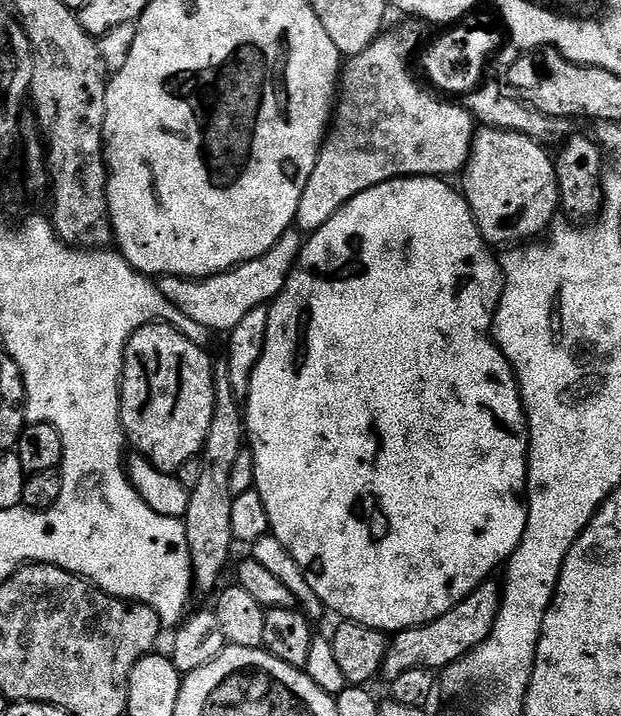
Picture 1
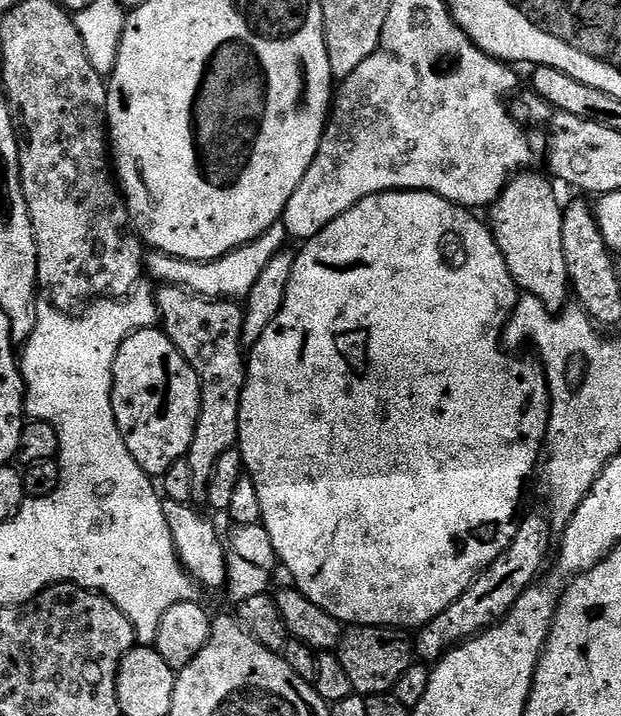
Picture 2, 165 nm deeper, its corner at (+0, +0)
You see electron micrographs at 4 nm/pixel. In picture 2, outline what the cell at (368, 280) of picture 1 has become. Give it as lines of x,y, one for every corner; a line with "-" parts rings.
401,190
401,191
399,191
399,192
379,192
379,193
378,193
378,194
374,194
374,195
373,195
373,196
367,196
367,197
366,197
366,198
362,198
362,199
361,199
361,200
359,200
359,201
358,201
358,202
357,202
357,203
356,203
356,205
355,205
355,206
354,206
354,207
352,207
352,209
350,209
350,210
349,210
349,211
348,211
348,212
344,212
344,213
343,213
343,214
341,214
341,215
340,215
340,217
339,217
339,218
337,218
337,220
335,220
335,221
334,221
334,222
330,222
330,226
326,226
326,227
325,227
325,228
324,228
324,229
323,229
323,230
321,230
321,232
319,232
319,233
318,233
318,235
316,235
316,236
315,236
315,237
314,237
314,238
310,238
310,239
309,239
309,240
306,240
306,241
303,241
303,244
302,244
302,247
301,247
301,248
304,248
304,249
302,249
302,250
301,250
301,249
299,249
299,251
297,251
297,252
296,252
296,261
295,261
295,262
294,262
294,266
293,266
293,267
292,267
292,273
291,273
291,274
290,274
290,286
286,286
286,302
282,302
282,310
278,310
278,318
274,318
274,322
270,322
270,326
266,326
266,334
262,334
262,338
258,338
258,342
257,342
257,343
256,343
256,344
253,344
253,345
251,345
251,348
250,348
250,355
249,355
249,356
248,356
248,357
247,357
247,360
246,360
246,367
247,367
247,369
248,369
248,377
247,377
247,378
246,378
246,382
245,382
245,383
244,383
244,389
243,389
243,390
242,390
242,402
241,402
241,403
240,403
240,439
239,439
239,441
238,441
238,447
239,447
239,449
240,449
240,453
241,453
241,454
242,454
242,458
243,458
243,459
244,459
244,470
245,470
245,473
246,473
246,475
248,475
248,477
249,477
249,478
251,478
251,479
252,479
252,481
253,481
253,482
254,482
254,486
255,486
255,488
257,488
257,490
258,490
258,502
259,502
259,504
260,504
260,505
261,505
261,506
262,506
262,514
261,514
261,515
260,515
260,518
261,518
261,521
262,521
262,523
263,523
263,525
264,525
264,528
265,528
265,530
267,530
267,531
268,531
268,533
269,533
269,534
270,534
270,542
274,542
274,550
275,550
275,551
276,551
276,559
277,559
277,561
279,561
279,563
280,563
280,564
281,564
281,565
282,565
282,568
283,568
283,564
284,564
284,568
285,568
285,570
286,570
286,571
288,571
288,572
289,572
289,574
290,574
290,575
292,575
292,580
291,580
291,583
292,583
292,584
293,584
293,585
294,585
294,587
295,587
295,588
297,588
297,590
298,590
298,591
299,591
299,592
300,592
300,593
301,593
301,594
302,594
302,595
303,595
303,596
305,596
305,597
306,597
306,598
310,598
310,602
314,602
314,606
322,606
322,610
326,610
326,614
330,614
330,615
331,615
331,616
333,616
333,617
334,617
334,618
338,618
338,619
339,619
339,620
340,620
340,622
341,622
341,625
344,625
344,626
363,626
363,627
366,627
366,628
398,628
398,629
403,629
403,630
419,630
419,629
421,629
421,628
423,628
423,627
424,627
424,625
425,625
425,624
428,624
428,623
430,623
430,622
431,622
431,621
432,621
432,620
433,620
433,619
434,619
434,618
438,618
438,614
442,614
442,613
443,613
443,612
445,612
445,611
446,611
446,610
447,610
447,609
448,609
448,607
450,607
450,606
451,606
451,605
452,605
452,604
453,604
453,603
454,603
454,602
458,602
458,598
462,598
462,594
463,594
463,593
464,593
464,591
466,591
466,590
467,590
467,589
468,589
468,588
469,588
469,586
471,586
471,585
472,585
472,583
473,583
473,582
474,582
474,581
475,581
475,580
476,580
476,578
477,578
477,576
479,576
479,575
480,575
480,573
481,573
481,572
483,572
483,571
484,571
484,569
485,569
485,568
489,568
489,567
490,567
490,566
491,566
491,564
492,564
492,563
493,563
493,562
494,562
494,561
495,561
495,560
497,560
497,559
498,559
498,557
499,557
499,556
500,556
500,555
502,555
502,554
503,554
503,553
504,553
504,552
505,552
505,550
506,550
506,549
508,549
508,547
509,547
509,546
510,546
510,542
511,542
511,541
512,541
512,539
513,539
513,538
514,538
514,534
515,534
515,533
516,533
516,529
517,529
517,527
518,527
518,524
517,524
517,520
518,520
518,515
517,515
517,516
516,516
516,511
518,511
518,510
519,510
519,508
520,508
520,499
522,499
522,498
523,498
523,496
524,496
524,483
526,483
526,482
527,482
527,480
528,480
528,479
530,479
530,478
531,478
531,476
532,476
532,471
534,471
534,472
533,472
533,476
534,476
534,473
535,473
535,472
536,472
536,471
537,471
537,468
538,468
538,461
539,461
539,460
540,460
540,459
541,459
541,456
542,456
542,449
543,449
543,448
544,448
544,447
545,447
545,444
546,444
546,441
547,441
547,438
548,438
548,409
549,409
549,407
550,407
550,405
549,405
549,402
548,402
548,379
547,379
547,378
546,378
546,377
544,377
544,370
543,370
543,367
541,367
541,365
540,365
540,364
539,364
539,363
537,363
537,361
536,361
536,360
535,360
535,359
532,359
532,360
533,360
533,361
532,361
532,360
523,360
523,358
522,358
522,357
520,357
520,354
509,354
509,353
508,353
508,352
507,352
507,351
505,351
505,349
504,349
504,348
503,348
503,347
502,347
502,333
503,333
503,330
504,330
504,325
505,325
505,324
507,324
507,323
508,323
508,318
509,318
509,316
511,316
511,314
512,314
512,312
513,312
513,311
514,311
514,309
515,309
515,308
516,308
516,301
517,301
517,299
518,299
518,289
517,289
517,286
516,286
516,283
515,283
515,282
514,282
514,278
513,278
513,277
512,277
512,275
511,275
511,274
510,274
510,270
509,270
509,269
508,269
508,267
507,267
507,266
506,266
506,258
502,258
502,250
498,250
498,242
497,242
497,241
496,241
496,239
495,239
495,238
494,238
494,237
492,237
492,229
491,229
491,227
489,227
489,225
488,225
488,224
487,224
487,223
485,223
485,221
484,221
484,224
483,224
483,222
482,222
482,221
480,221
480,220
479,220
479,218
478,218
478,217
476,217
476,216
479,216
479,215
477,215
477,213
476,213
476,212
475,212
475,211
472,211
472,210
469,210
469,209
466,209
466,208
464,208
464,207
462,207
462,206
461,206
461,205
460,205
460,204
455,204
455,203
454,203
454,202
450,202
450,201
449,201
449,200
447,200
447,199
446,199
446,198
442,198
442,197
441,197
441,196
435,196
435,195
434,195
434,193
433,193
433,192
405,192
405,191
403,191
403,190

